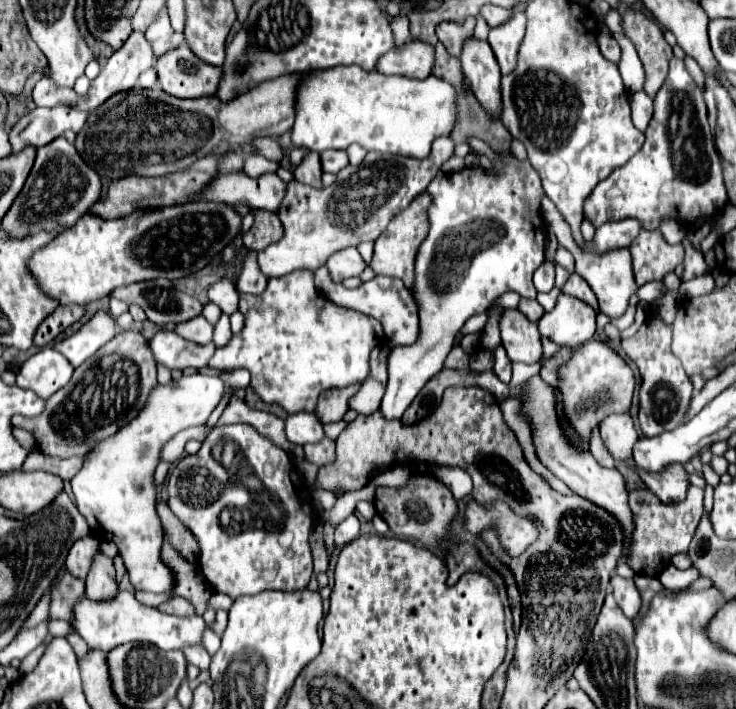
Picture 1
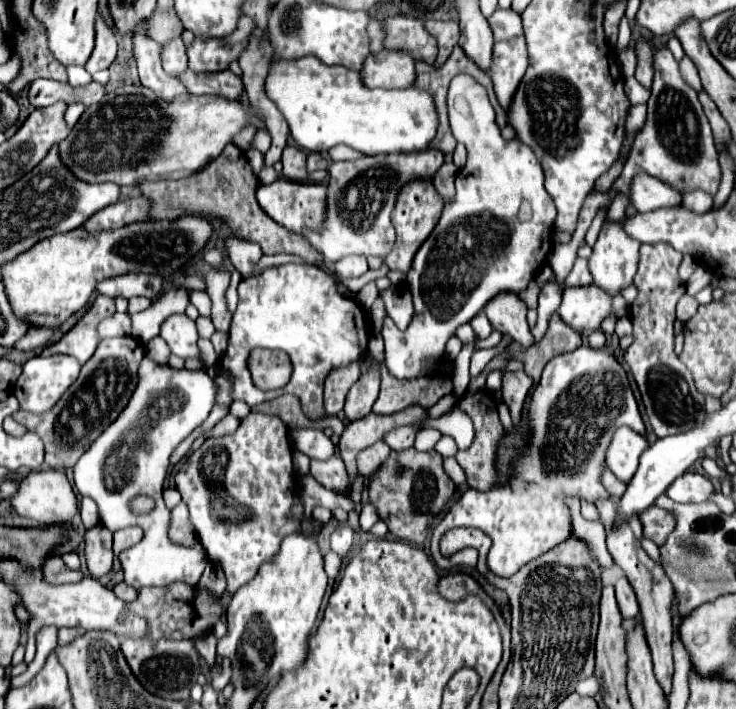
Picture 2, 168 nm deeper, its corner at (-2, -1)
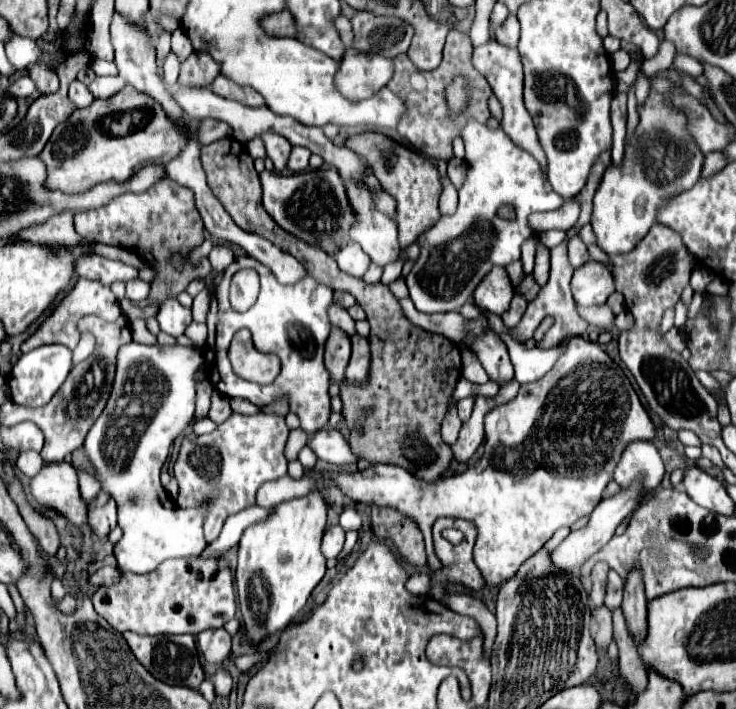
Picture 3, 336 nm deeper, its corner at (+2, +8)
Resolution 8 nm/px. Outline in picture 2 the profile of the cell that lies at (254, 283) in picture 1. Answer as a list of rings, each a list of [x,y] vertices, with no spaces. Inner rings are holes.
[[[230,235],[224,239],[224,245],[228,251],[228,259],[232,265],[242,273],[242,277],[248,277],[258,259],[262,257],[262,249],[258,243],[250,243],[246,239],[238,239],[236,235]]]

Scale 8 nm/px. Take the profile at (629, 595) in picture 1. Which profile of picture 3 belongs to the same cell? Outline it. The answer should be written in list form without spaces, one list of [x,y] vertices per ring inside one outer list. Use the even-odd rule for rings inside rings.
[[[610,570],[608,586],[606,586],[606,602],[604,602],[606,608],[610,608],[610,610],[620,608],[622,596],[624,596],[624,580],[614,570]]]

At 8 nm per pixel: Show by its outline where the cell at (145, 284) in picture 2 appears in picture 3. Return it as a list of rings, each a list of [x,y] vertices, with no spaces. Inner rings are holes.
[[[90,254],[90,256],[84,256],[82,260],[78,260],[76,274],[82,278],[88,278],[88,280],[98,280],[106,286],[110,286],[114,282],[130,282],[130,280],[138,278],[136,268],[122,264],[118,260],[98,256],[98,254]]]

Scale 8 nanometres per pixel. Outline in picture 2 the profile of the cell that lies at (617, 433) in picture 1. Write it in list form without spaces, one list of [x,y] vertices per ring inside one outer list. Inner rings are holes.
[[[620,427],[614,433],[614,439],[608,447],[608,467],[610,471],[624,483],[628,483],[636,469],[638,469],[638,459],[640,455],[648,449],[648,441],[646,437],[634,433],[628,427]]]

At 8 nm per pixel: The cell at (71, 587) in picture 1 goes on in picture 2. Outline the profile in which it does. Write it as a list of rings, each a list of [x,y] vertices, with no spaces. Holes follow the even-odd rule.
[[[54,555],[54,557],[46,557],[46,565],[42,565],[44,577],[48,583],[52,585],[64,585],[64,583],[78,583],[82,579],[80,571],[72,571],[64,565],[62,555]]]

